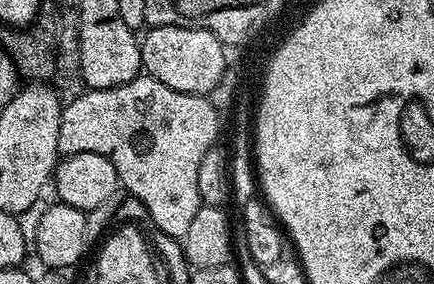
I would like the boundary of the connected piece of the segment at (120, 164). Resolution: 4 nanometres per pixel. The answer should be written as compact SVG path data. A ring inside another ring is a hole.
M139 75L120 86L113 86L110 89L89 89L87 88L79 97L68 100L62 106L62 118L60 119L60 139L58 140L59 154L71 157L77 153L99 153L104 155L116 167L120 185L127 190L129 196L140 199L144 207L148 207L148 215L152 215L154 220L153 228L164 231L168 235L181 238L184 231L188 231L188 226L192 223L192 218L196 216L196 211L202 208L200 191L196 187L196 175L200 175L200 159L210 149L215 148L218 137L218 113L214 110L214 105L210 102L209 96L201 93L181 93L164 83L157 81L155 77L149 75Z

